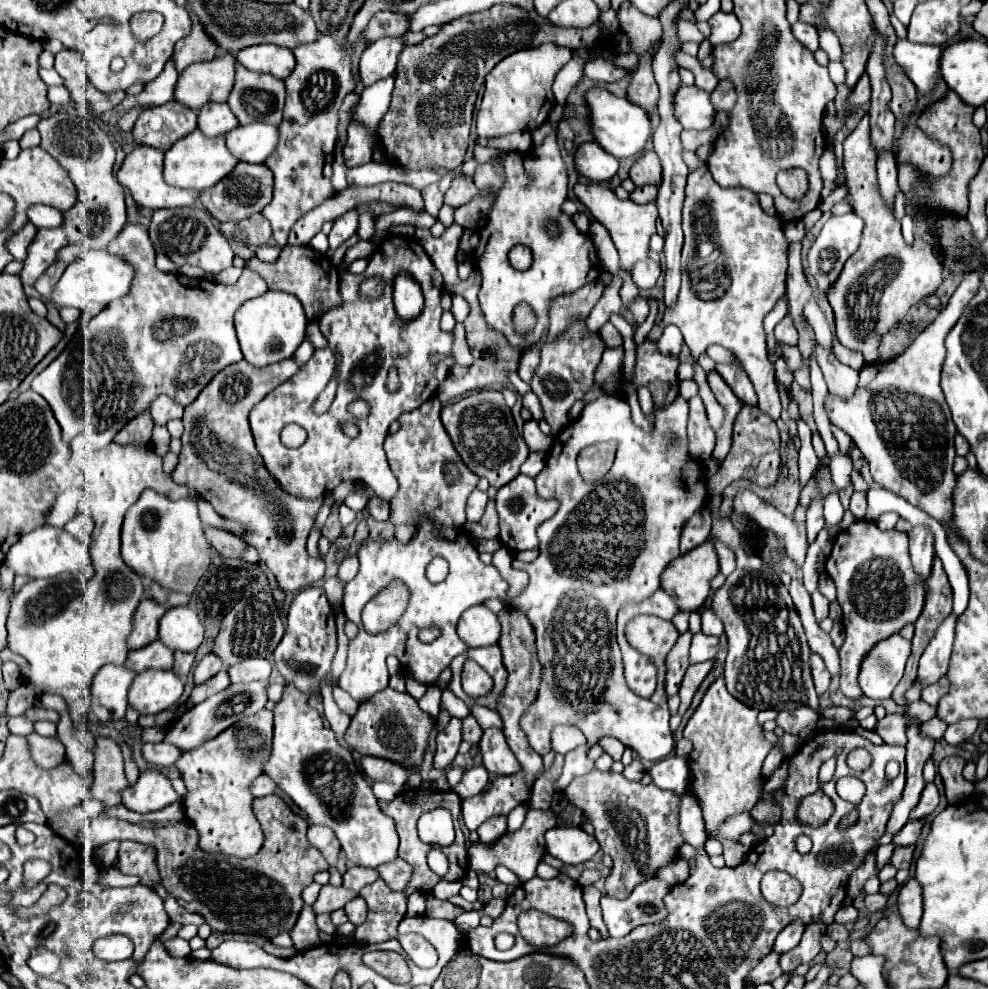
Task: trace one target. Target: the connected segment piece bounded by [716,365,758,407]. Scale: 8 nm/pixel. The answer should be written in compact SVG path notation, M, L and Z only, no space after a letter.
M716 365L716 371L720 373L720 377L728 383L728 387L734 391L734 395L750 407L756 407L756 391L752 381L748 379L746 371L740 365Z

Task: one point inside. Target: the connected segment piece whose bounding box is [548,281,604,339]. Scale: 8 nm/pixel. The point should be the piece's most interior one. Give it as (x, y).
(564, 307)

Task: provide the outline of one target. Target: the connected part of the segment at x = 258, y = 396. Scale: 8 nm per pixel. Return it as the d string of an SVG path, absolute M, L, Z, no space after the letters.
M286 359L268 367L254 367L246 361L240 361L222 369L202 389L200 397L188 405L188 409L184 409L184 449L180 453L180 463L172 473L176 483L188 487L200 499L206 499L218 515L246 525L248 533L242 539L260 553L260 561L268 565L284 591L300 591L324 577L324 561L306 553L306 539L318 509L324 505L324 497L316 501L288 497L288 493L284 493L276 481L272 481L254 447L248 413L268 393L288 381L298 369L300 365L294 359Z

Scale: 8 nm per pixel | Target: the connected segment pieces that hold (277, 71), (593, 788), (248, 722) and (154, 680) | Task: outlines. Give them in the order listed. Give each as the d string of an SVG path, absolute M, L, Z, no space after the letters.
M252 45L248 49L240 49L236 53L236 59L250 71L270 73L278 79L286 79L294 69L292 51L278 45Z
M592 769L590 773L573 779L564 794L590 819L600 849L614 861L610 875L604 881L606 895L624 899L636 885L654 879L660 867L676 863L678 849L684 845L678 829L682 799L676 793L660 789L654 783L644 787L640 781L628 781L622 773Z
M272 711L260 713L238 721L224 729L218 737L208 741L192 753L182 753L176 767L186 783L186 795L182 809L190 825L198 831L198 847L206 853L234 855L240 859L254 857L264 841L258 819L252 811L252 781L262 775L264 763L272 751Z
M172 671L138 673L128 691L128 705L140 715L156 715L176 705L184 691L184 683Z

